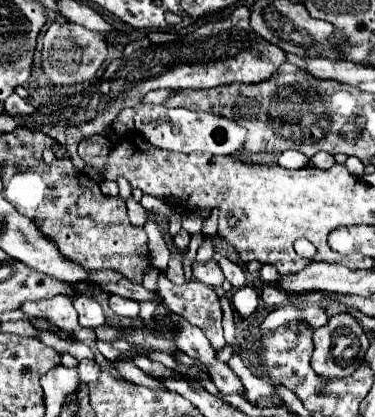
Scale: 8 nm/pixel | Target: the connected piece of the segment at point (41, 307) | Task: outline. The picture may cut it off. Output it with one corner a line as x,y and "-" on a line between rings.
60,294
60,296
48,298
48,300
24,302
24,304
20,306
20,312
22,312
22,314
26,314
26,316
36,316
36,318
46,318
46,320
50,320
52,324
56,324
56,326
58,326
58,328
62,328
64,332
72,332
76,340
86,342
94,352
98,352
98,350
96,350
96,346
94,346
94,330
92,330
92,328
82,328
82,326
78,324
78,312
76,312
76,308
72,306
72,296

